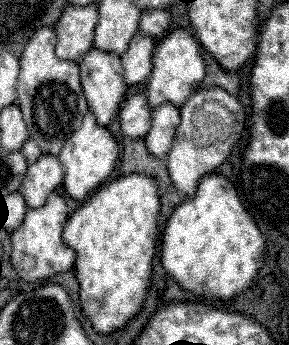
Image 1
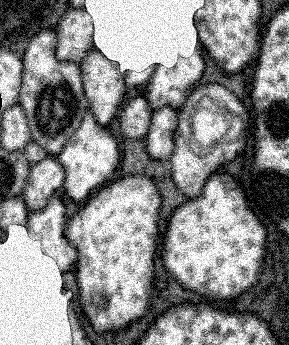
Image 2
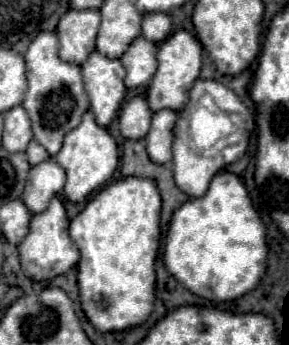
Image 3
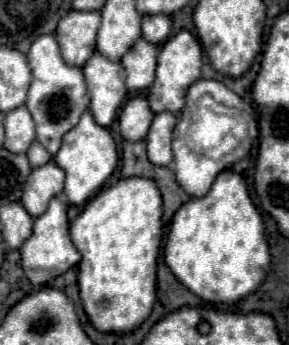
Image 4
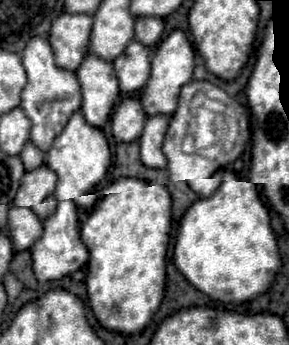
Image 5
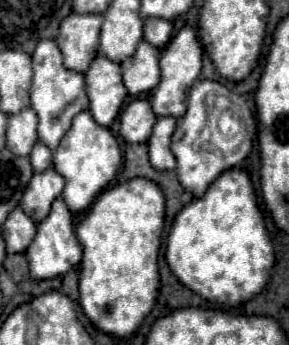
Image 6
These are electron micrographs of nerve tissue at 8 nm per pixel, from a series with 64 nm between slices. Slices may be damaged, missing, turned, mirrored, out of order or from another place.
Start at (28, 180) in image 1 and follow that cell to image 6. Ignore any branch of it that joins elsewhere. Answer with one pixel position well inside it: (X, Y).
(46, 187)

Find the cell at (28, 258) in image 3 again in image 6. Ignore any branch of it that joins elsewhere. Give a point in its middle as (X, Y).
(55, 251)

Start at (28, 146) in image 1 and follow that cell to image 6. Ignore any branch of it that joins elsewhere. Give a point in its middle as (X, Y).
(41, 157)

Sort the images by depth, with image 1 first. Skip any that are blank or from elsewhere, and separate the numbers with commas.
1, 2, 3, 4, 5, 6

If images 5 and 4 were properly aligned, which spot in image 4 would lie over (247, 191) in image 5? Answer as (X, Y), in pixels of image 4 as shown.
(239, 192)

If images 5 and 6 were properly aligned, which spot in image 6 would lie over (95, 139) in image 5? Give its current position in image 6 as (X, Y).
(103, 138)

